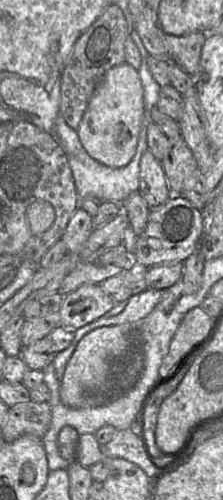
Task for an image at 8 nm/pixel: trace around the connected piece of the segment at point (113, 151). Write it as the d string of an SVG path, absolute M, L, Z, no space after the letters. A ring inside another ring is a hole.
M127 63L111 68L91 96L77 129L88 155L110 167L123 167L133 159L145 112L143 86L138 70Z

